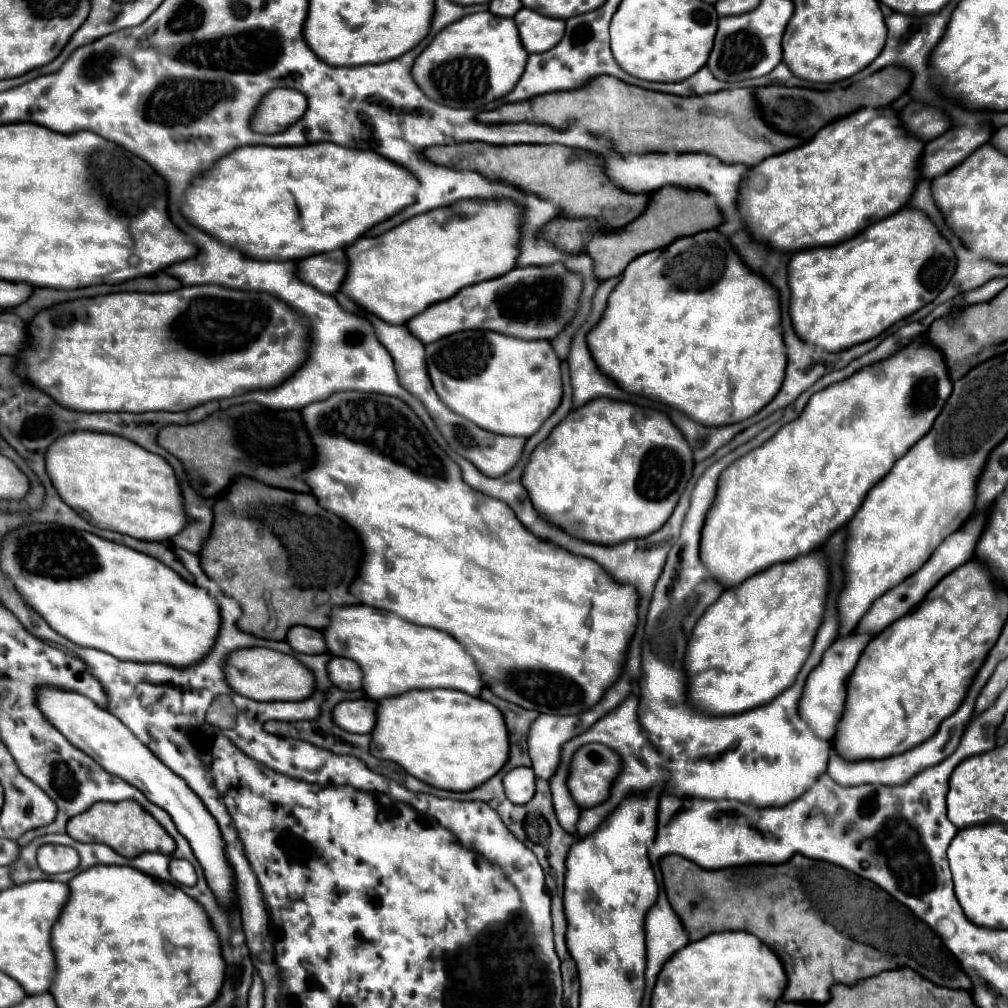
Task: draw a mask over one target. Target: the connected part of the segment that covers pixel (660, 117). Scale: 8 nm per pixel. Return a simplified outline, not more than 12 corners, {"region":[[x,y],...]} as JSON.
{"region":[[610,75],[478,113],[602,135],[624,157],[754,167],[802,143],[752,89],[702,97]]}

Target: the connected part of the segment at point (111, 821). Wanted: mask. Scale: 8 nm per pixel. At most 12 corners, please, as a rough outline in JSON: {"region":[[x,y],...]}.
{"region":[[134,801],[94,803],[68,821],[80,843],[124,857],[170,855],[174,839]]}

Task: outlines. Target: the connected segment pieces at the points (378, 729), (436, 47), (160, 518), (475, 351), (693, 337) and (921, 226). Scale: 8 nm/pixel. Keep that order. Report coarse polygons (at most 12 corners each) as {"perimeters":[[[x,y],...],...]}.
{"perimeters":[[[412,689],[376,701],[370,753],[446,791],[508,759],[502,713]],[[490,11],[442,29],[412,77],[432,101],[508,95],[528,53]],[[110,433],[46,451],[94,527],[168,541],[186,525],[172,467]],[[460,331],[428,343],[444,405],[530,437],[562,399],[548,341]],[[724,235],[628,263],[586,335],[700,425],[778,393],[778,297]],[[904,207],[788,263],[800,341],[828,353],[932,303],[954,253]]]}

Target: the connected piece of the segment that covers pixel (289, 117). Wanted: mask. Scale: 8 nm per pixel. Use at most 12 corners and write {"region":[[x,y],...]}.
{"region":[[274,89],[258,107],[252,129],[278,133],[306,111],[306,97]]}

